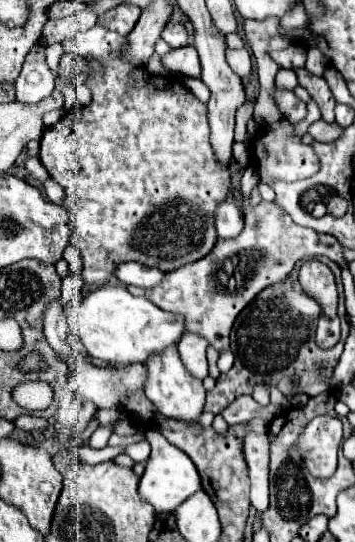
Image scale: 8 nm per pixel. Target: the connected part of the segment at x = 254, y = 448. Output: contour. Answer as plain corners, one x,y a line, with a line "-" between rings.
251,433
245,437
243,451
251,479
251,505
265,511
269,505
269,437

